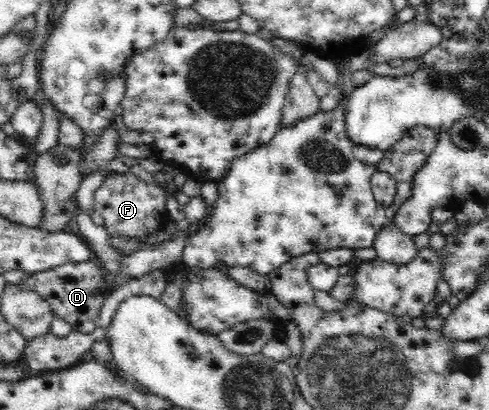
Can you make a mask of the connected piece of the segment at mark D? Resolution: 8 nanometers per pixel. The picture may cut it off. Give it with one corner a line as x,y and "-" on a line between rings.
93,258
87,262
65,263
57,268
30,274
28,278
19,281
16,287
39,294
57,318
70,324
73,332
81,334
93,334
98,316
105,310
103,303
108,291
102,278
102,270

